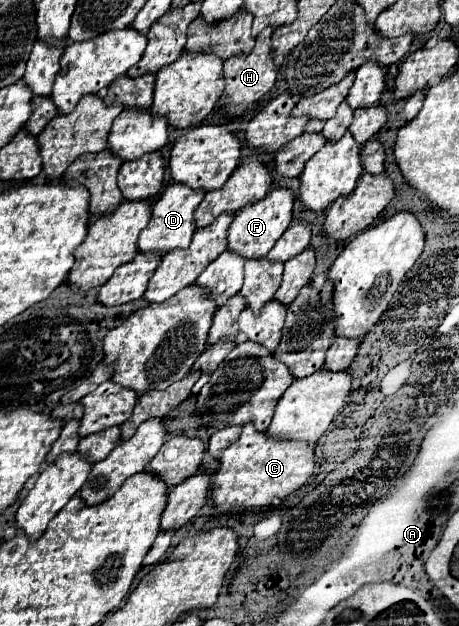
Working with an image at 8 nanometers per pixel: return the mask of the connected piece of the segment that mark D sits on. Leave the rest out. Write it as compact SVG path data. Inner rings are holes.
M170 184L164 190L164 194L156 200L148 226L140 232L138 252L154 252L154 254L164 256L170 250L188 248L190 240L192 240L192 234L196 230L196 226L194 226L194 210L198 208L202 198L204 198L202 190L192 190L192 188L184 186L184 184Z

